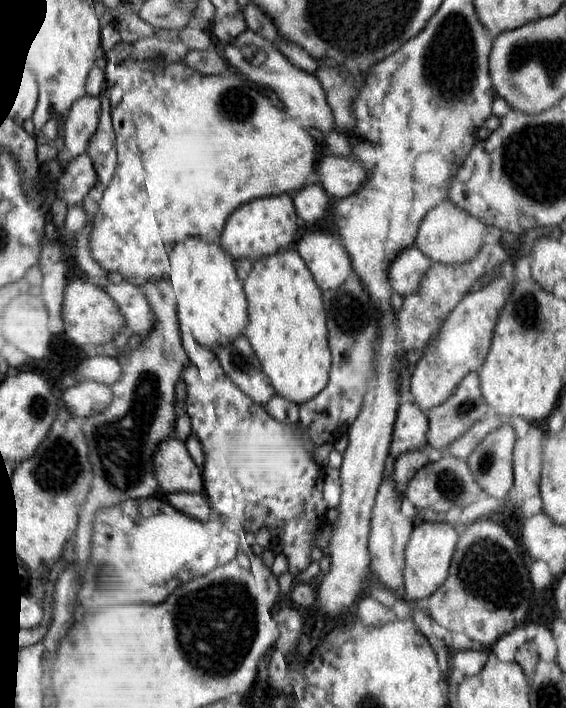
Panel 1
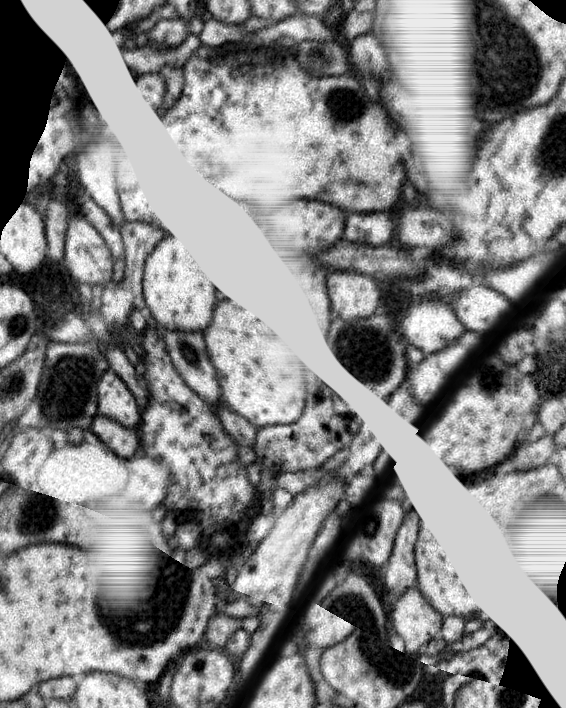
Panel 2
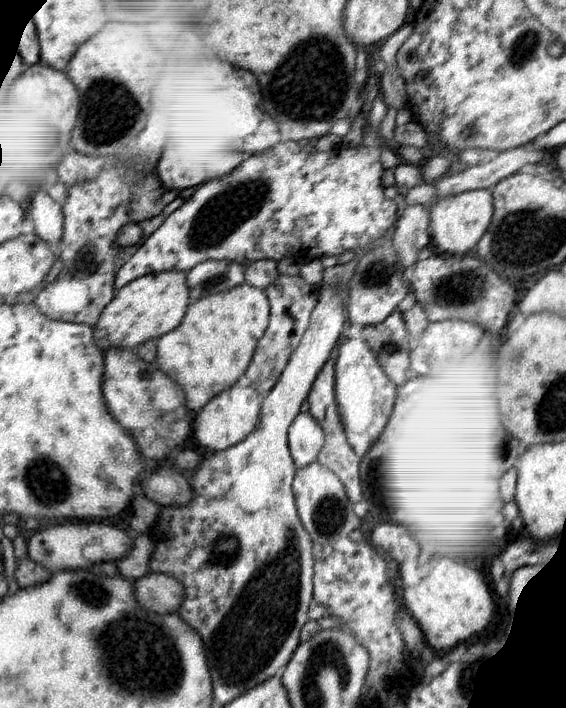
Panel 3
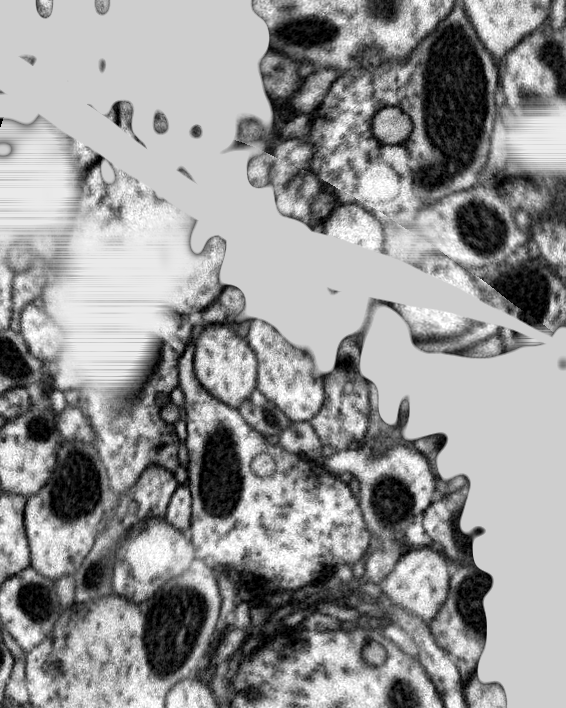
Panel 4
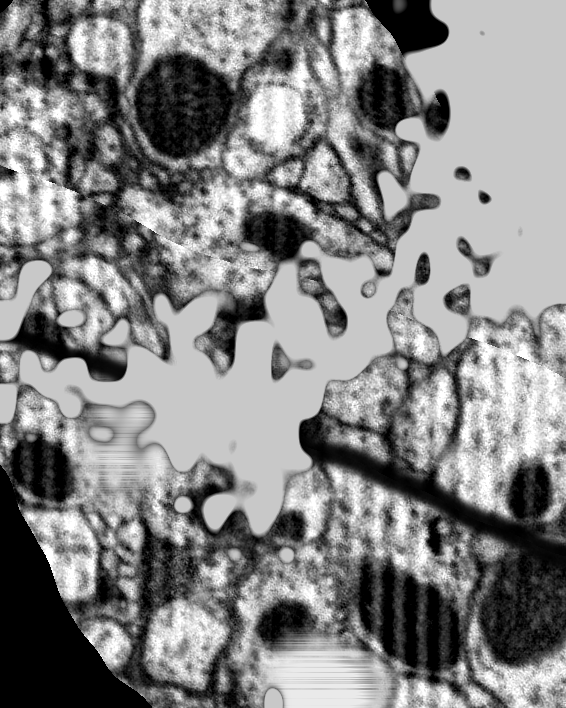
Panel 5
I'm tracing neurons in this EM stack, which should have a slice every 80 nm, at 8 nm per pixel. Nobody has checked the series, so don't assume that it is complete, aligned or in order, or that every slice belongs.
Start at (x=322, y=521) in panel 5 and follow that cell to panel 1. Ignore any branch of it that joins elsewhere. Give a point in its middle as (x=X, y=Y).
(x=449, y=235)

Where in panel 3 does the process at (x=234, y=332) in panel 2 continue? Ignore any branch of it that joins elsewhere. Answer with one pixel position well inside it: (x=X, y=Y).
(x=217, y=341)

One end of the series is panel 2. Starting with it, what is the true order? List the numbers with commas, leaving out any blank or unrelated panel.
2, 1, 5, 3, 4

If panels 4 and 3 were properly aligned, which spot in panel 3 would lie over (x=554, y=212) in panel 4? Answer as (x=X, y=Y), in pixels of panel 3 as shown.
(x=376, y=568)

